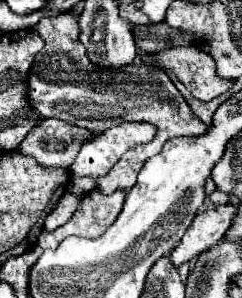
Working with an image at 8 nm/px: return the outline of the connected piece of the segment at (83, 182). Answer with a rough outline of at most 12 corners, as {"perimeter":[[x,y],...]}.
{"perimeter":[[72,177],[68,191],[86,195],[94,189],[94,177]]}

